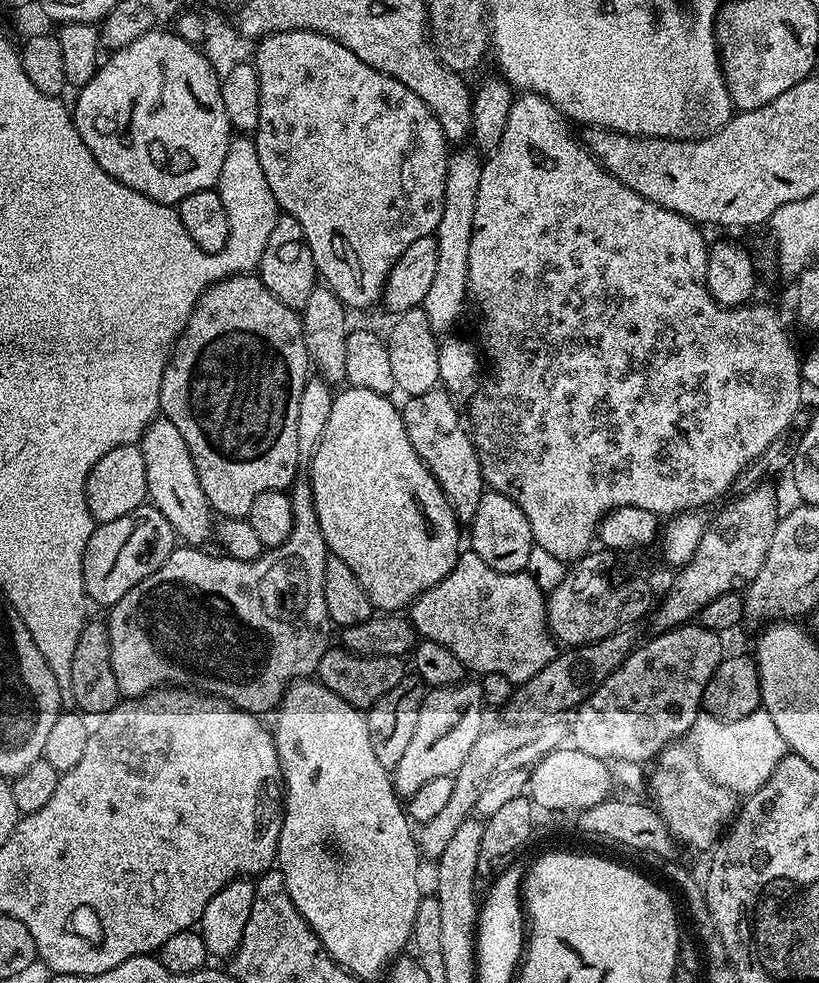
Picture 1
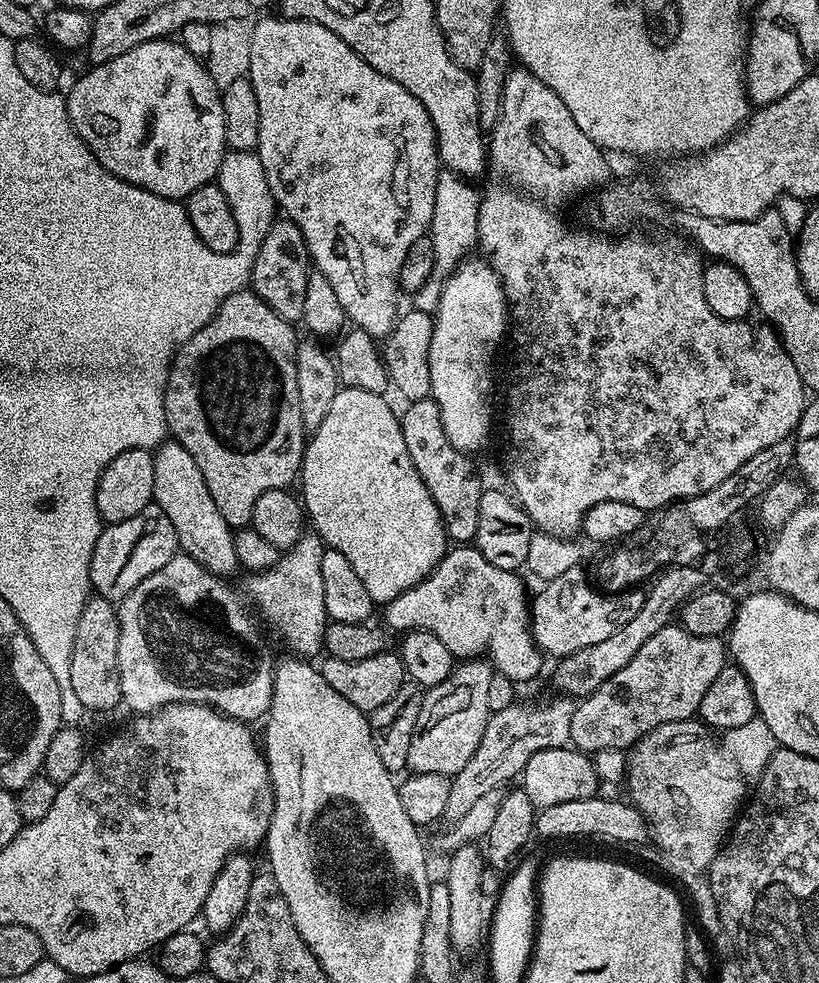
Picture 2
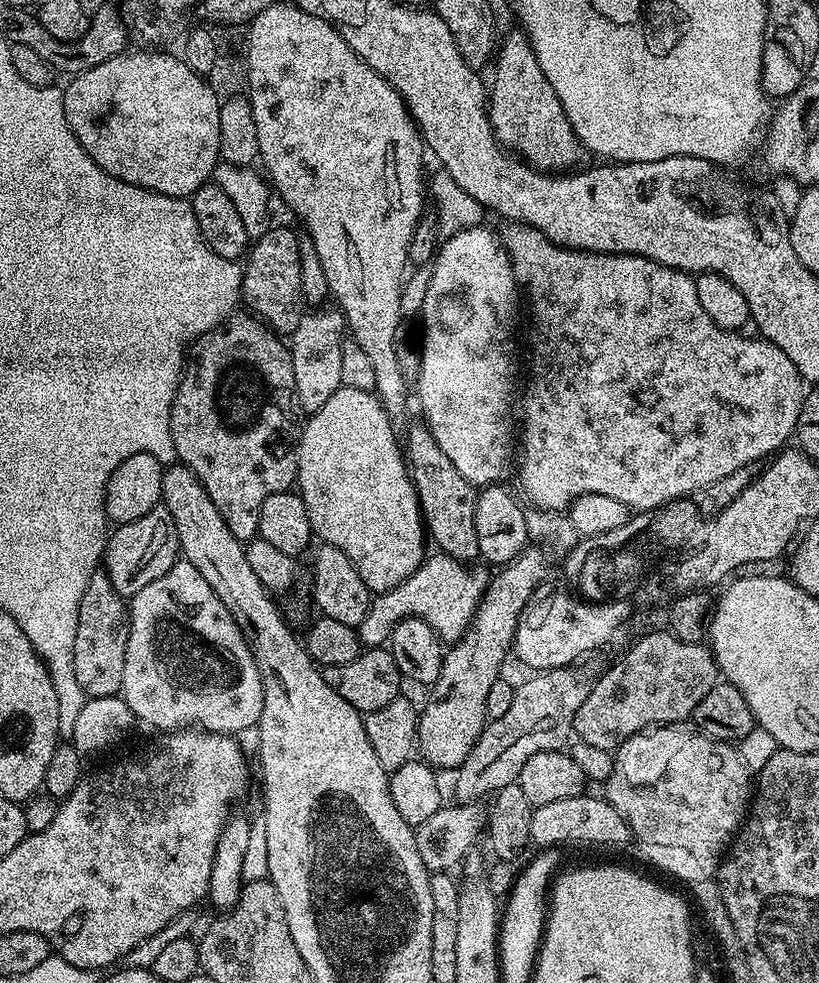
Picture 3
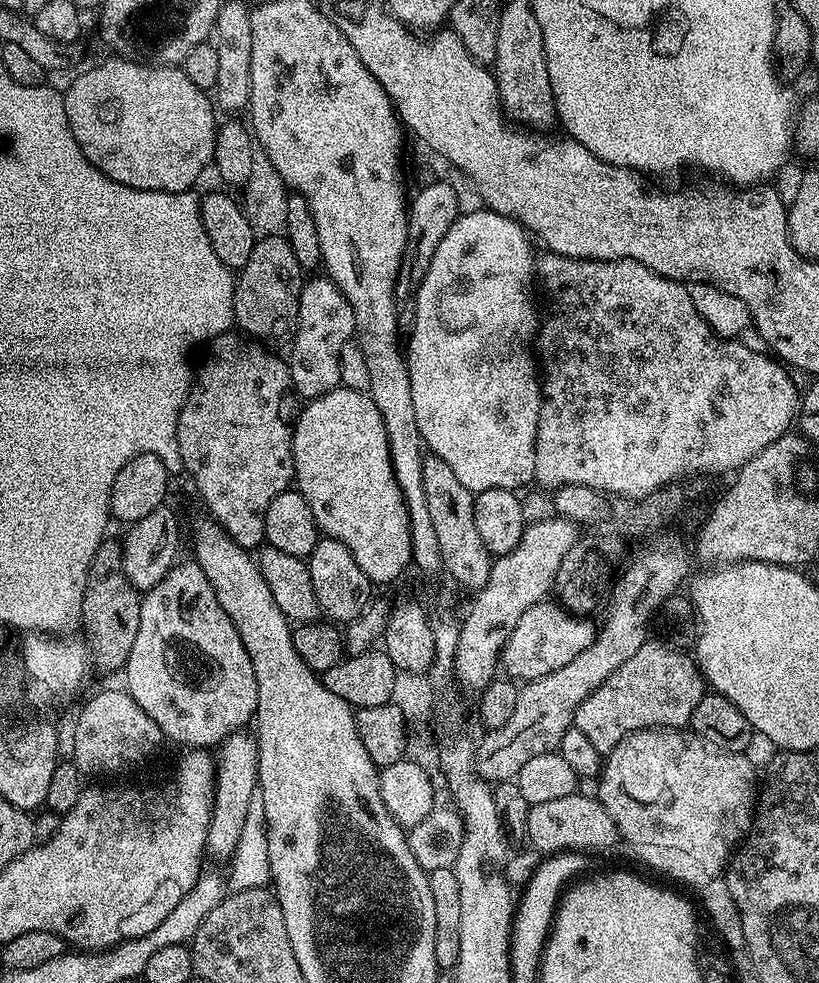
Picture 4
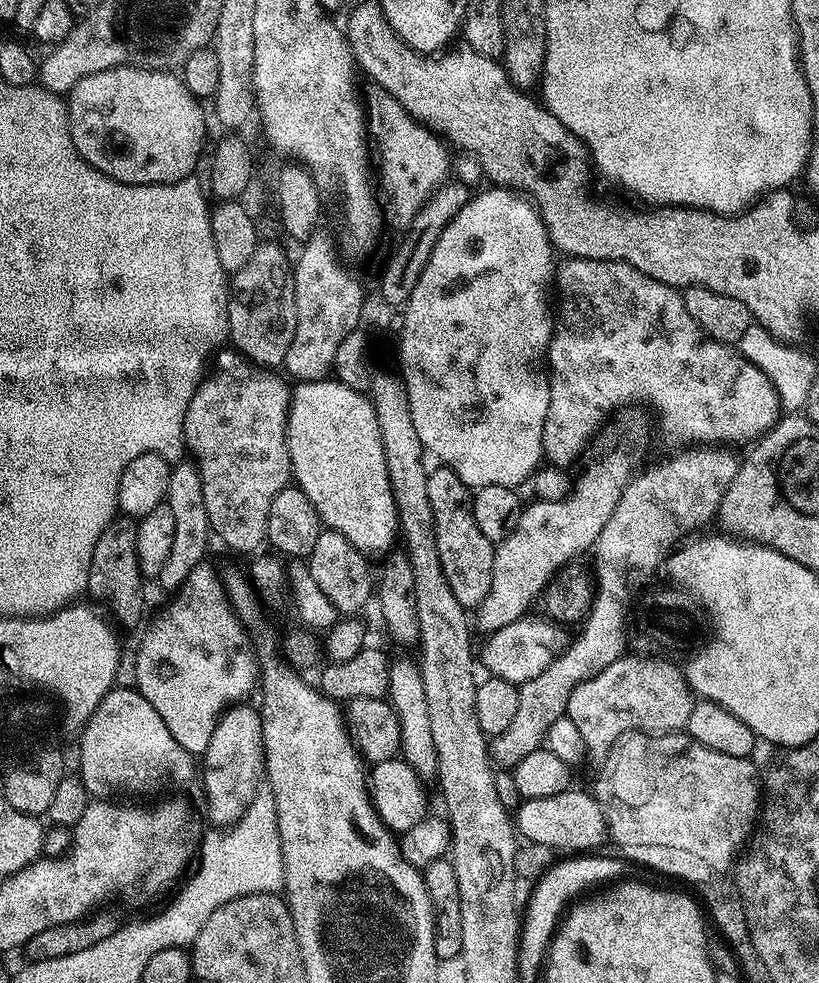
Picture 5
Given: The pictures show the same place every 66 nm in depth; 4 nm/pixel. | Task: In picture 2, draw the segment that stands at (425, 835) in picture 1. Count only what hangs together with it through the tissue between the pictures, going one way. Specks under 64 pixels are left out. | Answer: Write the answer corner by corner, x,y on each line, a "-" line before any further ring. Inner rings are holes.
563,694
557,695
557,697
557,700
548,700
545,704
514,702
510,706
506,706
506,710
498,710
489,715
488,725
482,734
482,742
478,742
478,750
474,750
470,762
466,762
466,766
462,766
462,770
458,770
458,774
451,777
450,798
446,798
446,810
443,814
445,821
455,822
458,818
462,818
462,814
467,814
470,806
474,806
474,802
478,802
478,798
482,798
482,794
490,794
490,790
500,788
503,780
512,780
515,776
517,779
523,773
526,762
530,762
530,758
534,758
534,754
538,754
538,750
563,748
569,743
570,722
574,718
577,701

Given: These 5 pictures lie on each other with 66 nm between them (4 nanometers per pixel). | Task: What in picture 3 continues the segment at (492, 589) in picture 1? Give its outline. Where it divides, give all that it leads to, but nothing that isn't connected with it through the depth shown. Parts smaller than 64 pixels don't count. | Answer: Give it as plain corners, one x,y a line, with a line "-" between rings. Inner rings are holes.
443,554
435,555
429,555
420,568
398,586
373,595
370,610
366,618
362,618
358,629
360,643
365,649
387,645
394,626
411,616
429,624
444,642
455,642
468,633
480,608
480,601
488,590
489,573
472,568
476,566
469,566
463,560

